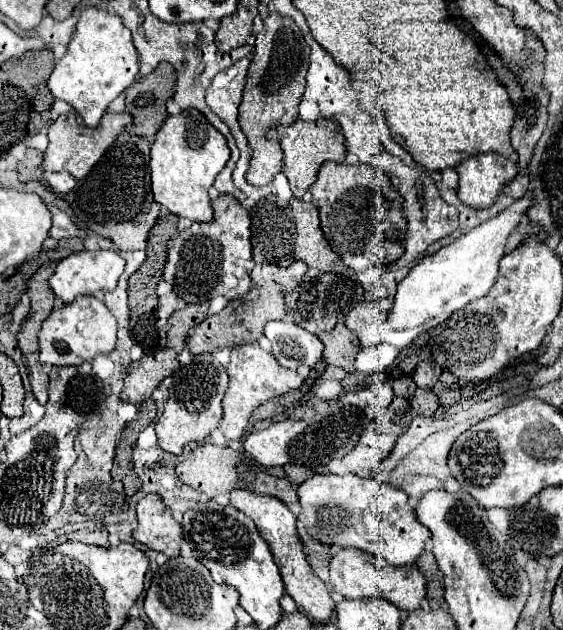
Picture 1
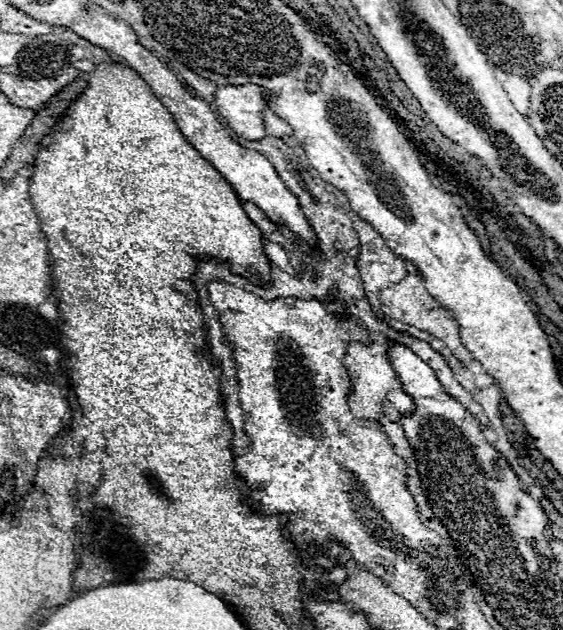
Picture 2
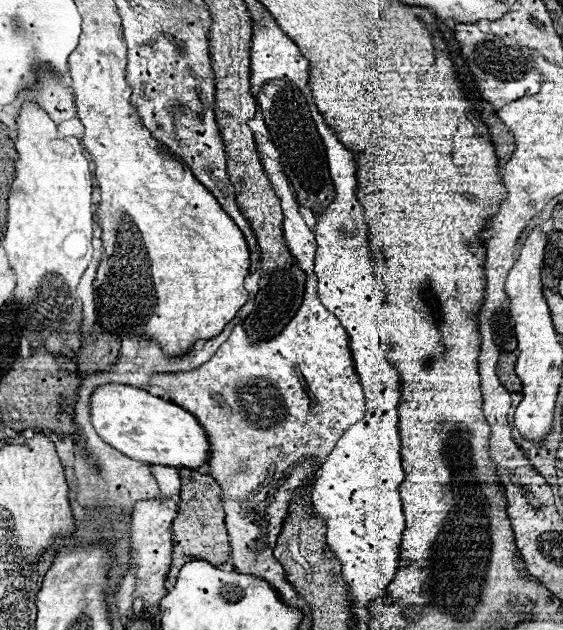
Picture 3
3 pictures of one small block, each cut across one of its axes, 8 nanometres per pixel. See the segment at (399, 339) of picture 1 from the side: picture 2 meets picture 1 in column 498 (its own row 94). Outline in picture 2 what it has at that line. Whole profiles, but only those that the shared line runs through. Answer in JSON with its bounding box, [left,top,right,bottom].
[214,84,268,140]

